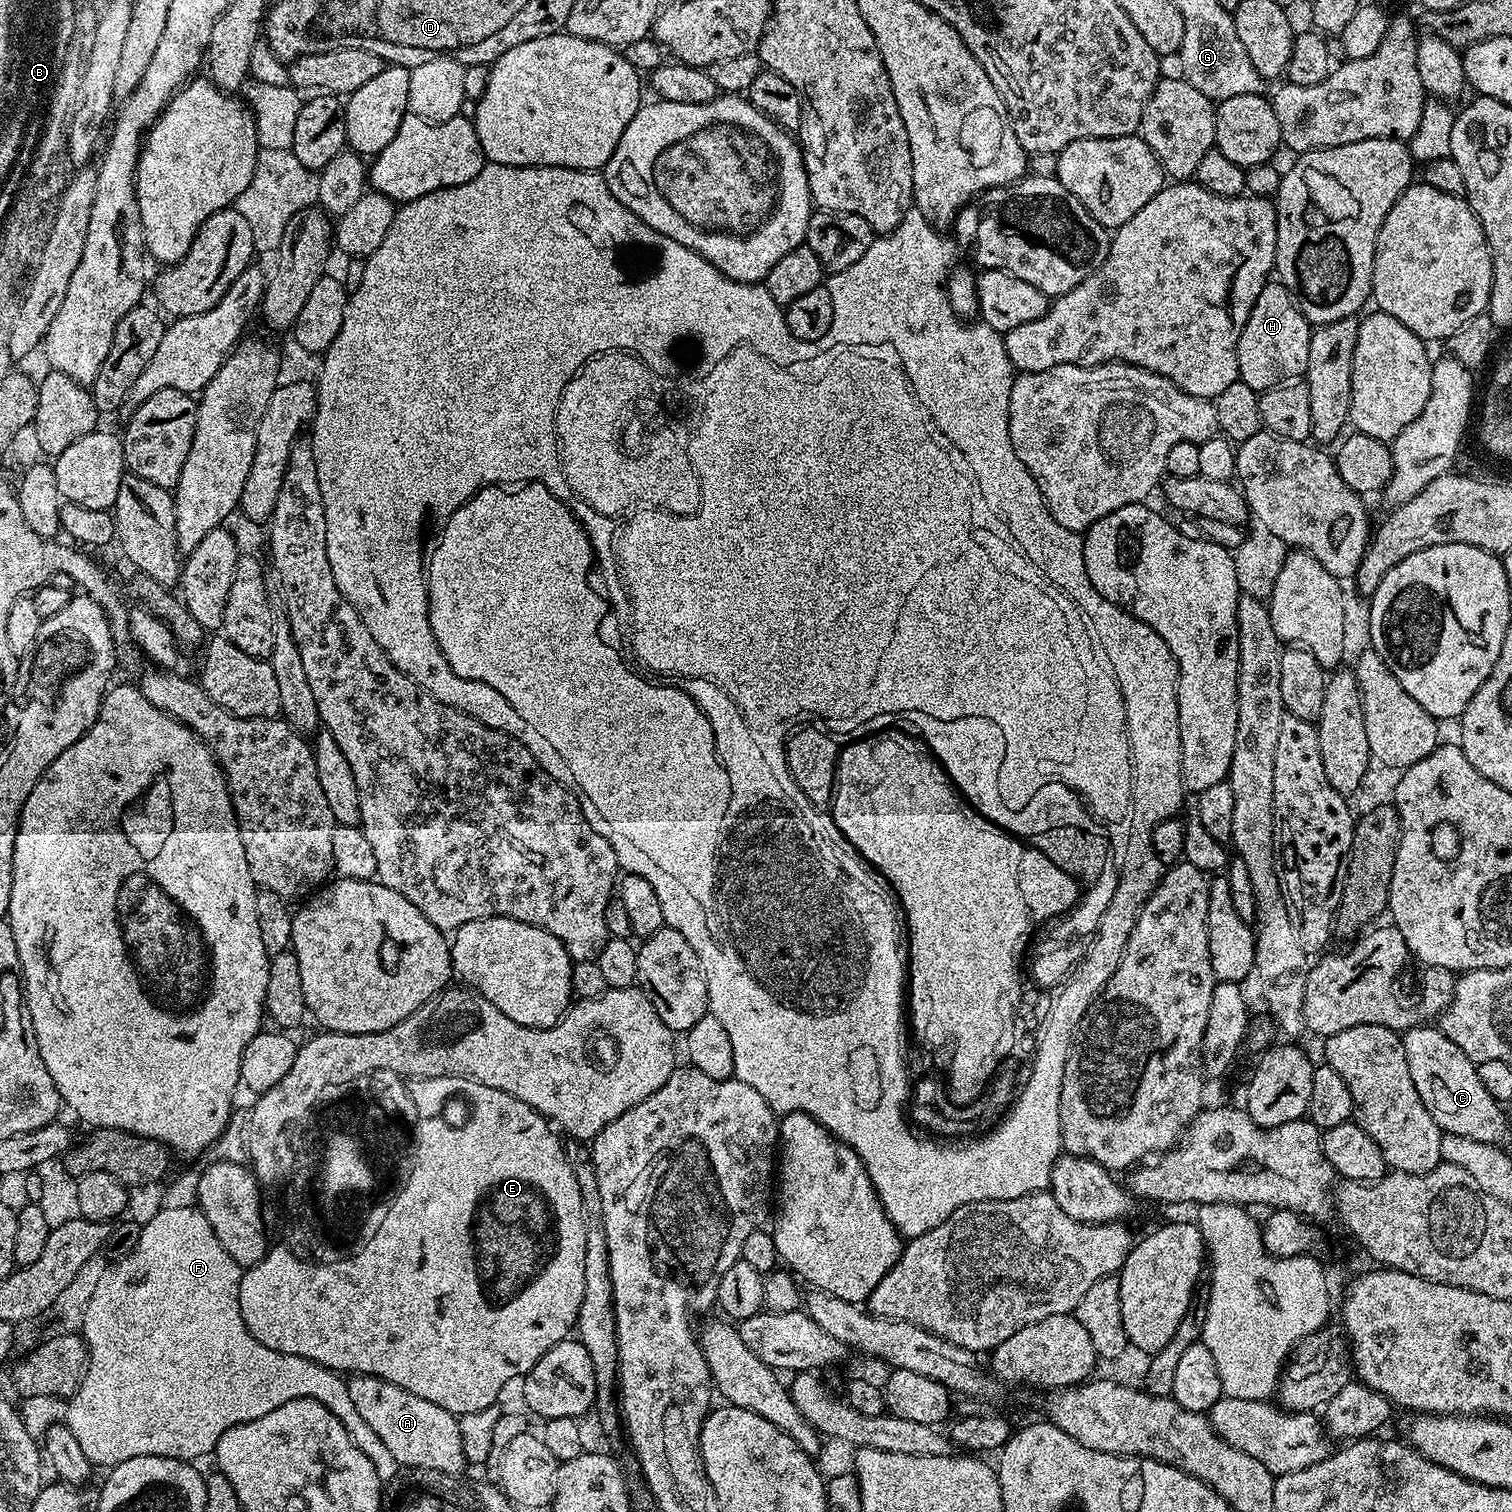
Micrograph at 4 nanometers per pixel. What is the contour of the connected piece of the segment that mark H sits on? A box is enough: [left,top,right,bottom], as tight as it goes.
[1238,282,1313,394]

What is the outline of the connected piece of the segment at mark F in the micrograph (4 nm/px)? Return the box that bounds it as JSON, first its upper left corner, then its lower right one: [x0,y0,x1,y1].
[66,1207,402,1482]

